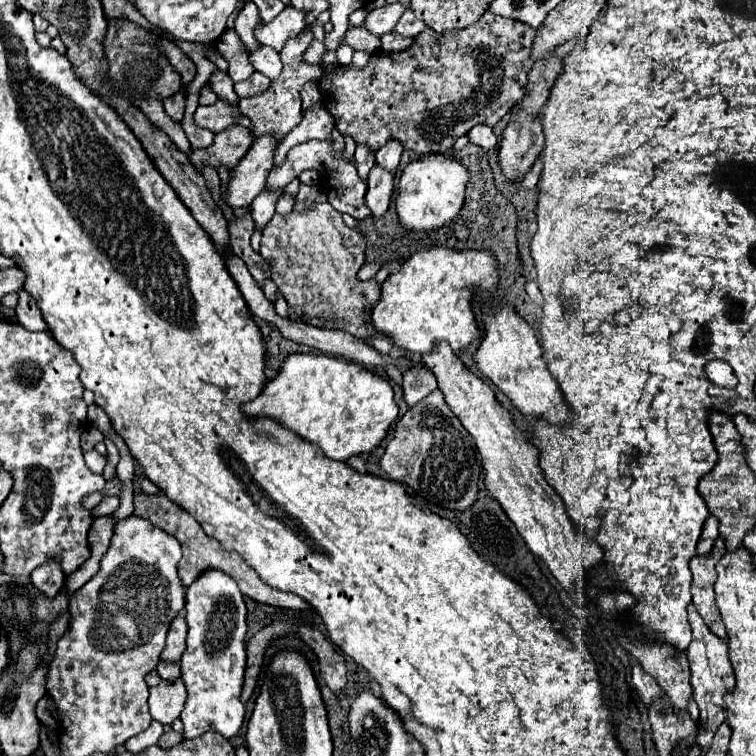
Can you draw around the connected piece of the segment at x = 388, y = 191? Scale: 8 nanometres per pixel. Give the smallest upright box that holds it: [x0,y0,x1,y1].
[366,165,394,217]

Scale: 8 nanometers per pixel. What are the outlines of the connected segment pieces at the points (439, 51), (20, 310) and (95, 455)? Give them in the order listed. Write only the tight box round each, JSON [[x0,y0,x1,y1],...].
[[316,11,534,155],[16,289,48,331],[84,449,106,473]]

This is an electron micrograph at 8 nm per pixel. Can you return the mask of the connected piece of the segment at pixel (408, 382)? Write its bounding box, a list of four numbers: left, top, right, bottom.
[402,365,438,407]

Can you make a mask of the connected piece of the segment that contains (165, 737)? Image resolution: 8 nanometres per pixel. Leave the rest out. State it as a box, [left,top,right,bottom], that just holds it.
[158,730,183,748]

